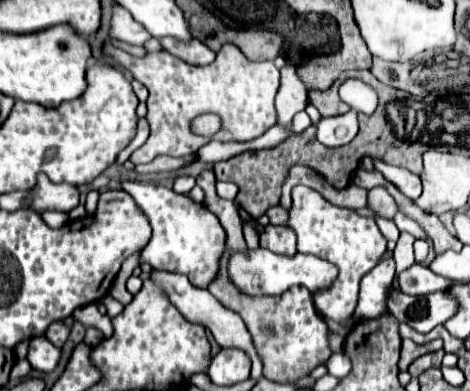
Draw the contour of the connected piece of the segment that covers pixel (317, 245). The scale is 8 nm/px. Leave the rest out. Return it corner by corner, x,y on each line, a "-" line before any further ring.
295,187
293,189
293,207
289,211
287,225
297,233
297,251
311,253
321,259
327,259
339,267
339,277
327,289
315,295
315,307
329,319
341,323
353,315
357,305
359,283
365,273
369,273
381,259
387,249
387,239
381,235
375,219
361,217
353,209
343,209
327,199
321,193
309,187

